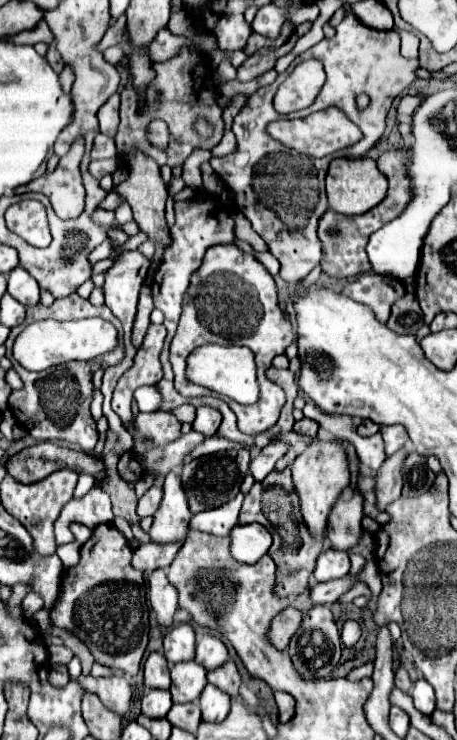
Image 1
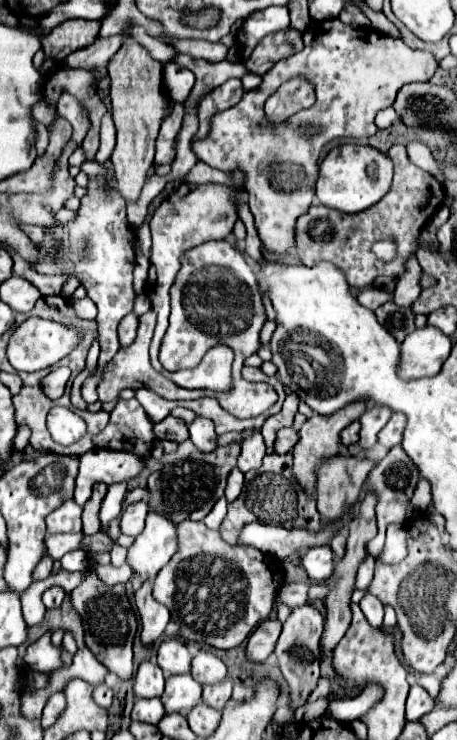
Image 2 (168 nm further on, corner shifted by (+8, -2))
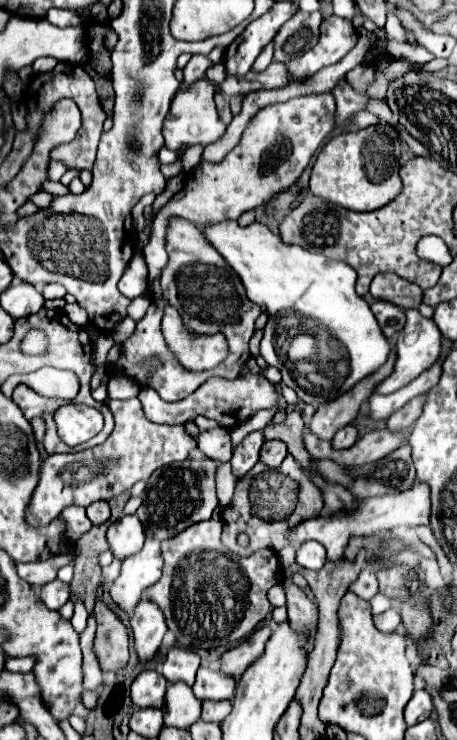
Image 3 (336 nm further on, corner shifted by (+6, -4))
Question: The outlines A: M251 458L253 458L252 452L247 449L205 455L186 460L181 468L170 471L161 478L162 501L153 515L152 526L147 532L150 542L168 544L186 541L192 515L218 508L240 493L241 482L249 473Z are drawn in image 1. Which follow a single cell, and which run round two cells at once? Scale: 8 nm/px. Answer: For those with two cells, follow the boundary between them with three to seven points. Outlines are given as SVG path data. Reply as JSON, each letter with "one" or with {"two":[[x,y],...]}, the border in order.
{"A":{"two":[[178,470],[187,505],[193,514]]}}

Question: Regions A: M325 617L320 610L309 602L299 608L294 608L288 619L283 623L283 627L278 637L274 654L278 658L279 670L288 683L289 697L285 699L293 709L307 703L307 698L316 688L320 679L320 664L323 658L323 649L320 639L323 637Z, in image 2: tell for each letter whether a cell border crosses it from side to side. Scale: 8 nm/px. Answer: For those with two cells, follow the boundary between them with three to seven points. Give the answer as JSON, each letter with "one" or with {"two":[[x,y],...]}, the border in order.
{"A":"one"}

